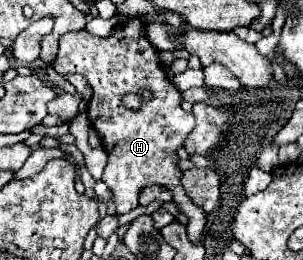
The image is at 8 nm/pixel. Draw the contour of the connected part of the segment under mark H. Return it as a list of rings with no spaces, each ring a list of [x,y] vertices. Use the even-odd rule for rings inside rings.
[[[129,18],[129,22],[115,28],[109,38],[99,38],[89,32],[73,32],[61,36],[59,54],[53,68],[61,76],[81,74],[93,88],[93,98],[89,102],[87,114],[93,128],[101,134],[103,148],[109,154],[109,162],[101,180],[109,186],[113,194],[117,214],[125,214],[137,208],[139,192],[145,186],[163,186],[171,190],[173,202],[179,212],[189,218],[189,240],[193,244],[199,244],[203,240],[203,228],[207,218],[205,212],[185,196],[185,190],[181,186],[183,172],[177,166],[177,148],[183,146],[187,134],[193,130],[195,118],[191,112],[185,112],[181,108],[181,94],[165,76],[157,56],[157,48],[145,38],[145,24],[141,22],[141,18]],[[145,88],[153,92],[153,100],[143,100],[141,110],[133,112],[123,106],[121,98],[127,92],[139,94]]]

